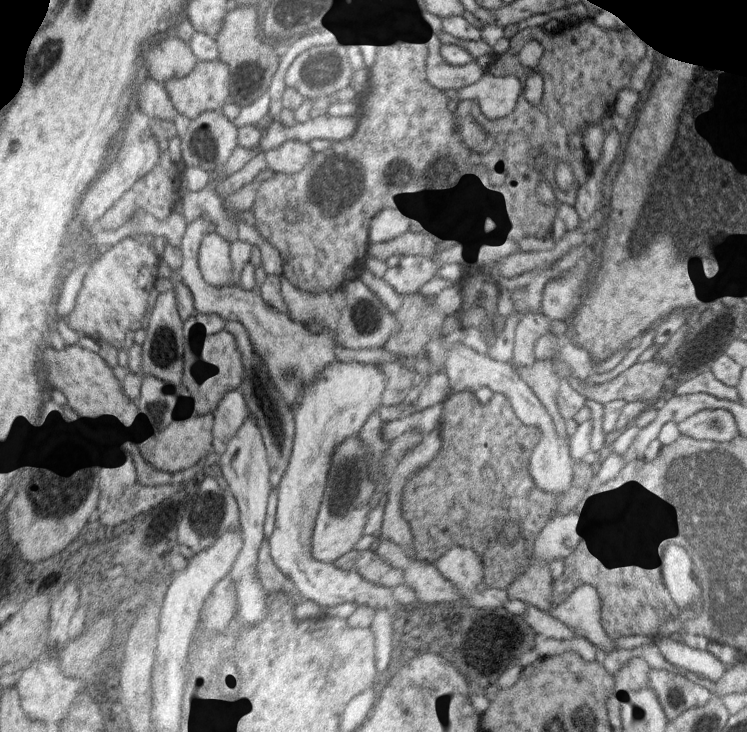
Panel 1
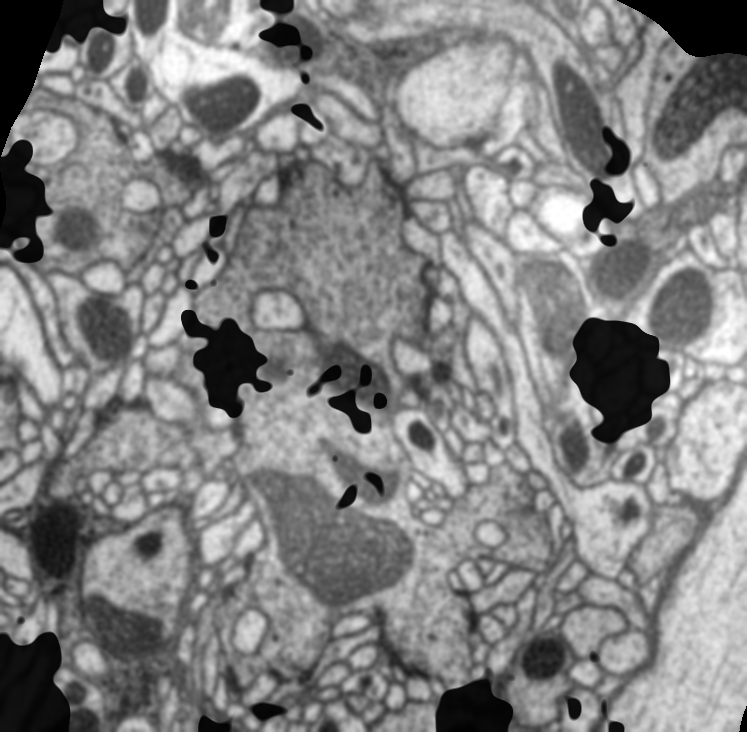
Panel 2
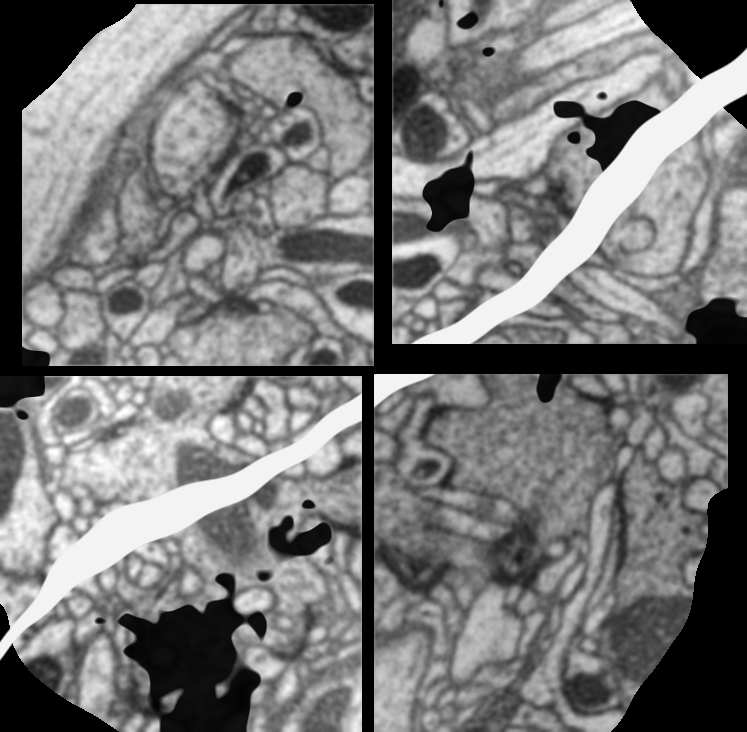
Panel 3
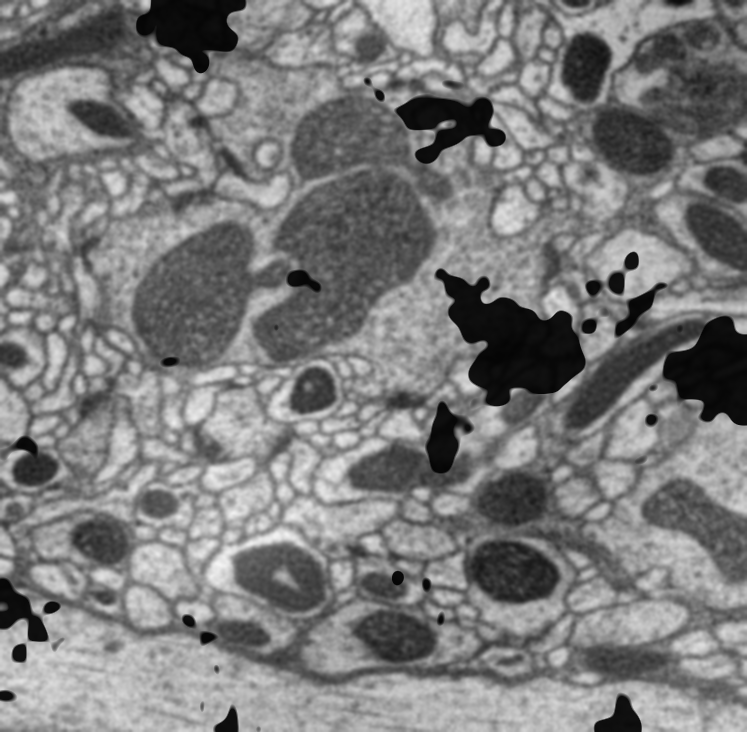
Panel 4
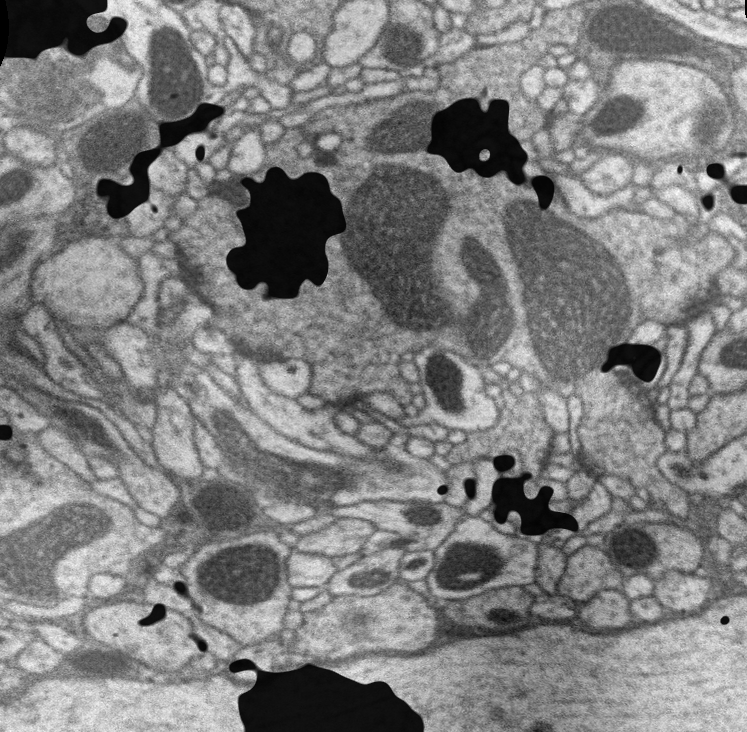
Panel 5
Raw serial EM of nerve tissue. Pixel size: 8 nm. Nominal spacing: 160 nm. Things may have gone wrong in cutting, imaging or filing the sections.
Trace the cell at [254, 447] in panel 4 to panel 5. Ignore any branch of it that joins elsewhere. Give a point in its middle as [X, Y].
[520, 425]

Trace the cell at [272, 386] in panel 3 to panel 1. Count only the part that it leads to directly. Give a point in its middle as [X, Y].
[411, 273]

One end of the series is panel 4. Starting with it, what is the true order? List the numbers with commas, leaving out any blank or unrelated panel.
4, 5, 2, 3, 1

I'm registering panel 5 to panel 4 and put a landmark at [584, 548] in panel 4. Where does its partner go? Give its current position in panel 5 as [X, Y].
[173, 556]

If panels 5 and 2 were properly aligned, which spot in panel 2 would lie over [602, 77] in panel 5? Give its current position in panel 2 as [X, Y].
[104, 540]

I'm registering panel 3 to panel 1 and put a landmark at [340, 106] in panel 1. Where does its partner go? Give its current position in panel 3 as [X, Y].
[110, 418]

